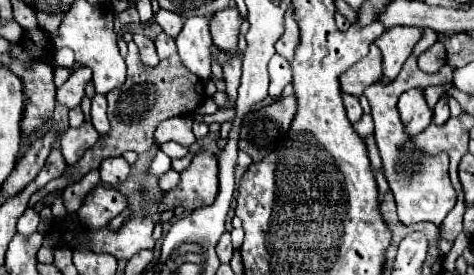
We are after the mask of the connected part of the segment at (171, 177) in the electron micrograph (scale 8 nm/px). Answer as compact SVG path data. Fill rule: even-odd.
M171 169L171 171L167 171L167 173L157 181L157 187L159 187L161 191L169 191L169 189L173 189L177 183L179 183L179 173L177 173L175 169Z

